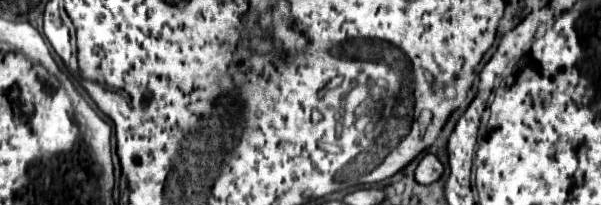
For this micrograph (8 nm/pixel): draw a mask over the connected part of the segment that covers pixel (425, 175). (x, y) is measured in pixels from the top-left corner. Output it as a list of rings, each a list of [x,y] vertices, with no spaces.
[[[424,155],[416,167],[416,181],[422,185],[430,185],[438,181],[444,173],[444,165],[434,155]]]

